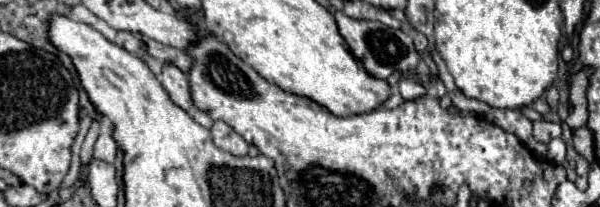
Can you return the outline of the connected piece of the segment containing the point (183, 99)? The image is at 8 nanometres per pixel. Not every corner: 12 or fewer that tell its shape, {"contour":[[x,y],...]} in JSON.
{"contour":[[163,64],[161,84],[173,104],[193,108],[189,80],[179,68]]}

